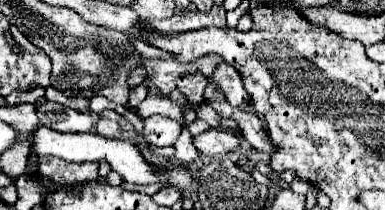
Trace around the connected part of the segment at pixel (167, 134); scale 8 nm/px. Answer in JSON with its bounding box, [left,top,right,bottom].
[143,116,182,146]

